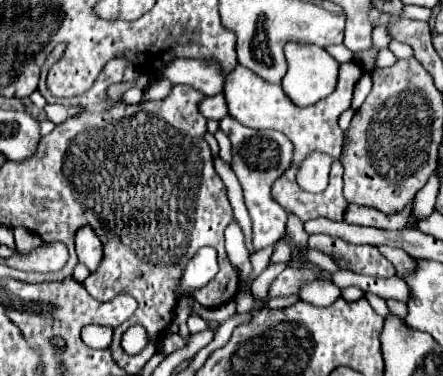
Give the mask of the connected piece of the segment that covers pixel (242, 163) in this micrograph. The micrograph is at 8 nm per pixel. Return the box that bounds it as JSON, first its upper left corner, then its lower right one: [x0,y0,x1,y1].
[220,116,292,250]

